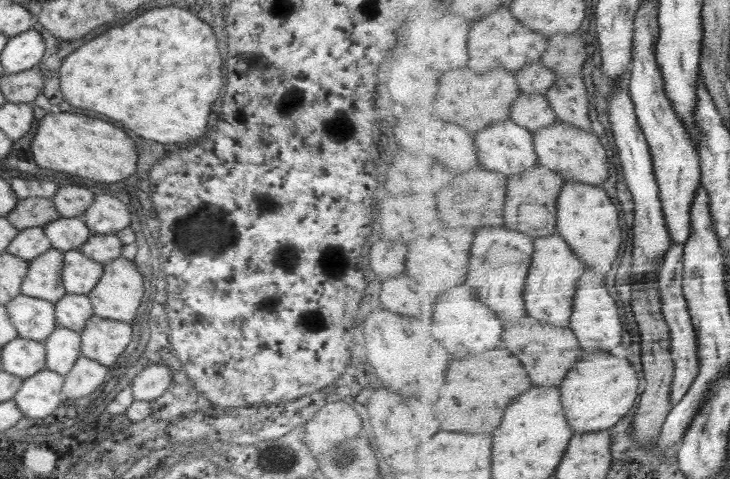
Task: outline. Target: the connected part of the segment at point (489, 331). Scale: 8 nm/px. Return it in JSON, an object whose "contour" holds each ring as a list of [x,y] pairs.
{"contour":[[[462,284],[462,286],[448,290],[448,294],[444,296],[444,304],[446,306],[440,304],[436,310],[434,322],[440,328],[434,330],[434,336],[438,336],[438,340],[442,340],[442,344],[446,344],[446,348],[450,348],[450,352],[454,352],[454,356],[464,358],[464,356],[470,356],[476,352],[486,352],[486,350],[498,348],[496,342],[502,340],[504,322],[490,306],[486,306],[486,302],[476,298],[472,286]]]}

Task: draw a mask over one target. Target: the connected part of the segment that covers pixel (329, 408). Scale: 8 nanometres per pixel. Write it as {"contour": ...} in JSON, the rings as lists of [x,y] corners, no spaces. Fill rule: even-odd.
{"contour":[[[346,402],[326,404],[303,427],[305,443],[316,458],[362,432],[360,416]]]}

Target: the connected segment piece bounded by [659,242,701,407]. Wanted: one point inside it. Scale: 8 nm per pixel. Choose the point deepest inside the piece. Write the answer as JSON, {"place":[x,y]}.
{"place":[686,344]}

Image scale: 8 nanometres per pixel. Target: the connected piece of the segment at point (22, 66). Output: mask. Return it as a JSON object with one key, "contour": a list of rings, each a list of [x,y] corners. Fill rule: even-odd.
{"contour":[[[35,29],[8,38],[1,54],[1,65],[8,74],[30,70],[44,56],[42,36]]]}

